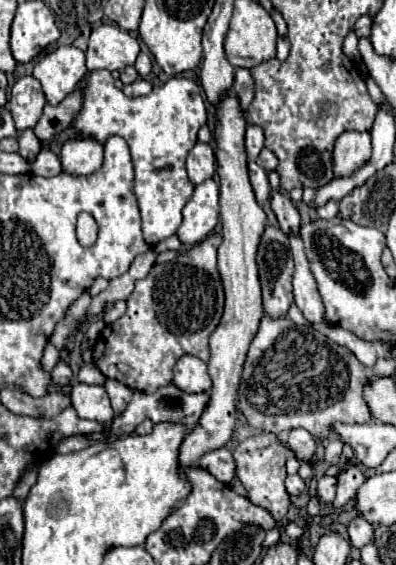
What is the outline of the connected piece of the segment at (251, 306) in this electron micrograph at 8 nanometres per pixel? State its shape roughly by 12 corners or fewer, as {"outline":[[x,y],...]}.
{"outline":[[216,108],[226,302],[210,336],[210,402],[184,438],[180,466],[226,446],[236,386],[258,332],[254,198],[244,112]]}

